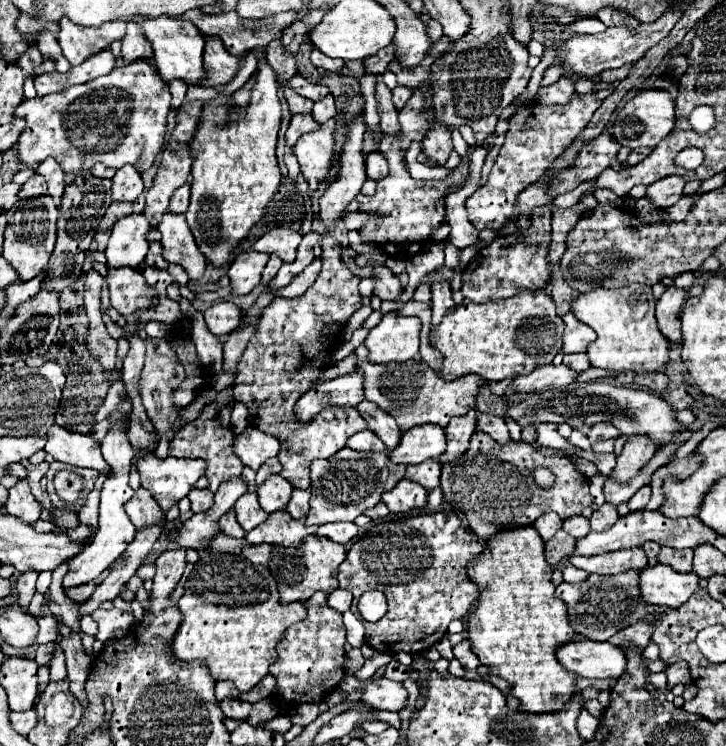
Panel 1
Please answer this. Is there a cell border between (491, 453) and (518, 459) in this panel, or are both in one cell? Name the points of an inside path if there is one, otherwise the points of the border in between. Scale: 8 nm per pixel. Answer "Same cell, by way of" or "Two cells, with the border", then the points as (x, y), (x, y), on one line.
Same cell, by way of (505, 457)

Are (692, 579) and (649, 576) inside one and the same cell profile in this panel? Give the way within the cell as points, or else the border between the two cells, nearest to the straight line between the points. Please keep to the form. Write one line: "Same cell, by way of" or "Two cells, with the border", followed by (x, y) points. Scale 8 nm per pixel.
Same cell, by way of (671, 579)

